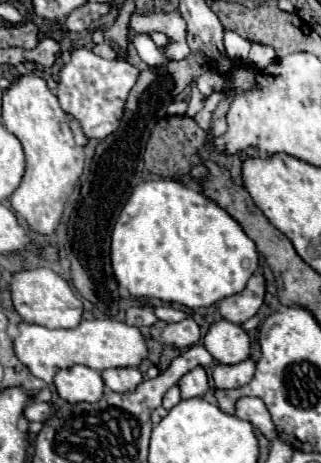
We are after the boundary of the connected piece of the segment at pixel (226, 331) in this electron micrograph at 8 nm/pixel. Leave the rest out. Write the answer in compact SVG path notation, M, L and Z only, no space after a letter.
M217 320L209 326L203 346L221 364L237 364L249 358L249 336L239 324Z

